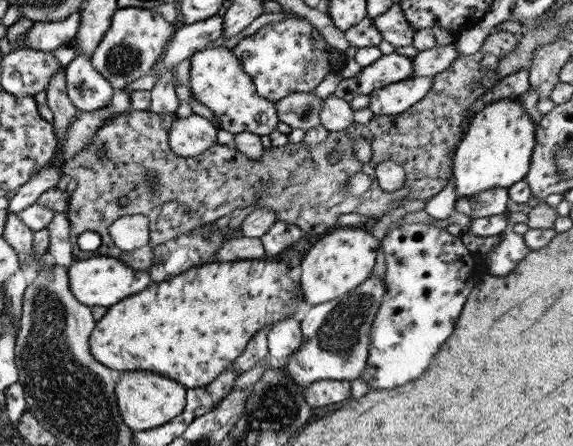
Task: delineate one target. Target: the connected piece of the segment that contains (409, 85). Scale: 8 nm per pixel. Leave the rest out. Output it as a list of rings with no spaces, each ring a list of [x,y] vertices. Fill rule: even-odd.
[[[411,76],[376,88],[369,94],[369,108],[379,115],[397,115],[417,104],[429,92],[433,77]]]

